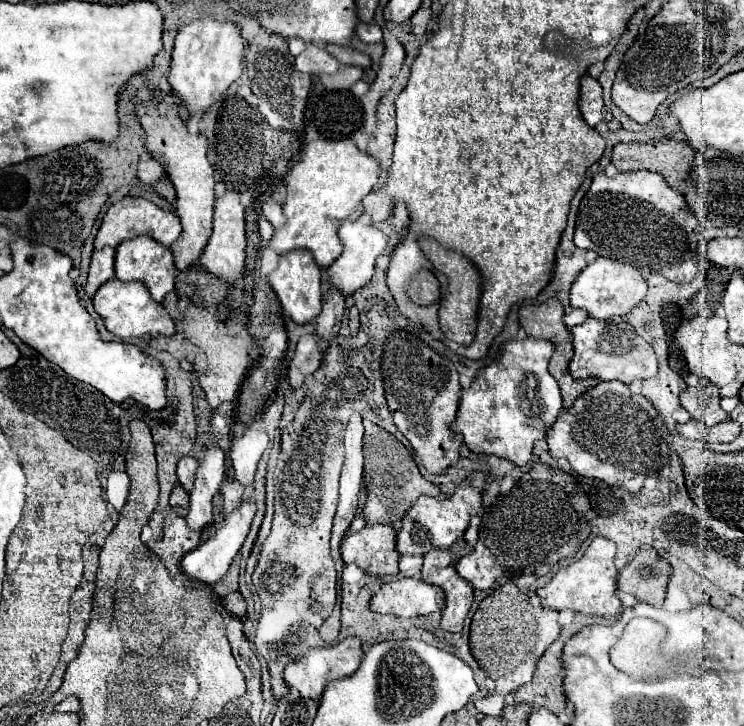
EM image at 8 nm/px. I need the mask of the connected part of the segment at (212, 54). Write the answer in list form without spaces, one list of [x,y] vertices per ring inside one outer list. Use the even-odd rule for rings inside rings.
[[[203,16],[193,20],[191,24],[183,24],[177,30],[169,84],[171,90],[183,100],[187,116],[193,116],[197,110],[207,112],[209,106],[241,76],[243,52],[245,52],[245,40],[235,22],[229,20],[221,22]]]

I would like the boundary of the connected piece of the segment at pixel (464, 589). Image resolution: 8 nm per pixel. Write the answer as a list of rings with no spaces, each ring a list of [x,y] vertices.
[[[457,542],[451,548],[433,548],[431,552],[427,552],[421,568],[421,578],[445,592],[441,628],[447,632],[461,632],[463,620],[473,604],[473,588],[457,574],[455,568],[461,552],[469,550],[471,548],[465,542]]]

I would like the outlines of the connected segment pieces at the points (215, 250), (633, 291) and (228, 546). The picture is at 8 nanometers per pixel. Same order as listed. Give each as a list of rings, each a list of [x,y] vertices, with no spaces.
[[[227,190],[221,198],[217,198],[215,202],[215,214],[213,214],[213,234],[201,254],[201,266],[223,278],[225,282],[233,282],[237,280],[241,274],[243,274],[243,268],[245,268],[245,208],[241,206],[239,202],[239,192],[237,190]]]
[[[597,258],[589,264],[571,286],[571,306],[587,310],[589,316],[599,320],[611,320],[615,316],[625,316],[633,306],[637,306],[647,292],[647,282],[641,272],[629,264],[615,262],[611,258]]]
[[[247,498],[241,500],[241,504],[221,522],[221,526],[219,526],[219,530],[215,532],[213,538],[209,538],[207,542],[199,544],[195,550],[191,550],[189,554],[183,556],[183,560],[181,560],[183,572],[193,580],[201,580],[205,584],[215,584],[229,570],[235,554],[239,552],[241,544],[245,542],[245,538],[249,534],[249,528],[251,528],[253,516],[255,516],[255,504]]]

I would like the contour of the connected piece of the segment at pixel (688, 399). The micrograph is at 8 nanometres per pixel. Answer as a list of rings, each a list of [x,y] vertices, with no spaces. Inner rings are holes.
[[[711,382],[699,388],[687,388],[681,394],[681,406],[705,426],[715,426],[725,420],[725,414],[719,406],[719,390]]]

